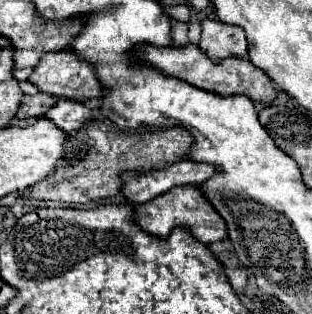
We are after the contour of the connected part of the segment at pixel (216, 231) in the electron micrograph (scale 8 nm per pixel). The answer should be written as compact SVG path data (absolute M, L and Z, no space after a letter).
M177 186L175 190L169 190L145 204L135 204L133 210L135 210L133 222L141 230L145 230L157 238L167 238L171 234L171 230L177 226L187 228L191 232L191 236L203 244L211 244L211 242L227 238L225 222L215 212L215 208L205 200L205 196L201 194L201 190L197 186Z

